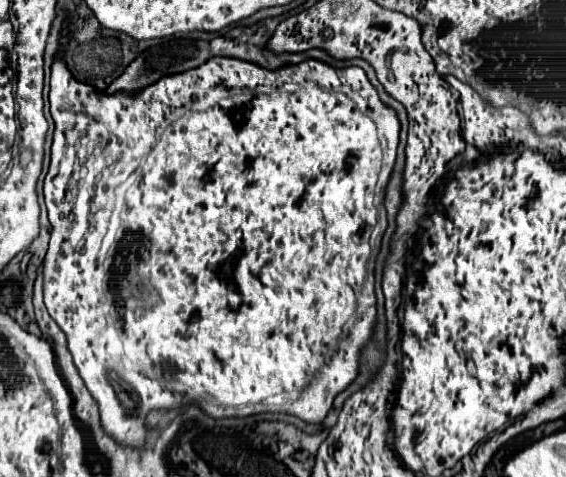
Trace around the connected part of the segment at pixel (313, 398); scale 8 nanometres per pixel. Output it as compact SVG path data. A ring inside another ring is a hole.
M56 54L50 70L50 114L56 130L52 162L44 178L44 198L52 224L50 248L42 264L44 302L50 316L68 338L68 350L74 356L74 364L86 382L88 392L100 408L100 420L106 434L120 446L142 448L150 434L150 428L146 426L146 416L150 412L170 412L192 404L214 420L228 416L244 418L260 412L284 412L298 416L308 424L322 424L332 410L334 398L356 380L360 353L371 340L376 323L374 269L381 237L388 226L384 196L380 198L376 186L384 156L376 124L378 118L390 114L390 110L386 110L386 104L380 100L366 72L358 66L334 68L314 58L300 64L284 64L278 70L266 70L238 58L210 58L210 62L194 70L160 78L137 94L104 94L94 86L76 80L64 62L64 54ZM218 84L228 90L244 88L244 92L220 98L218 106L206 112L194 108L188 108L184 114L179 112L191 99L204 98L206 92ZM282 84L296 84L298 90L286 92L280 88ZM260 86L270 86L270 92L262 94L258 90Z

